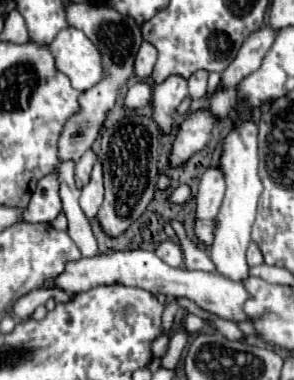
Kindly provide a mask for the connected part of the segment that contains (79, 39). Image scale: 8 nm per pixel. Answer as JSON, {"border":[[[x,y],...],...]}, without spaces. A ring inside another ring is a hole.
{"border":[[[77,28],[61,30],[51,42],[55,66],[69,76],[71,86],[89,90],[105,78],[105,66],[97,46]]]}

